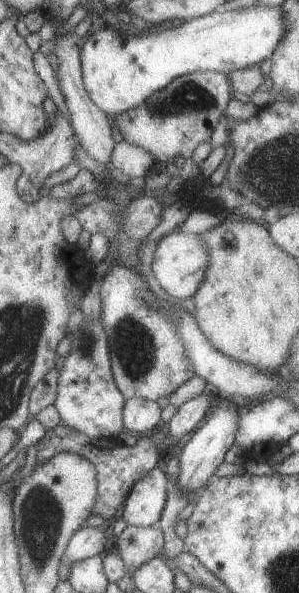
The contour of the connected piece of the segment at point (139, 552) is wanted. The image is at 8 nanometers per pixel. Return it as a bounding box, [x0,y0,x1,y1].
[118,526,167,576]

